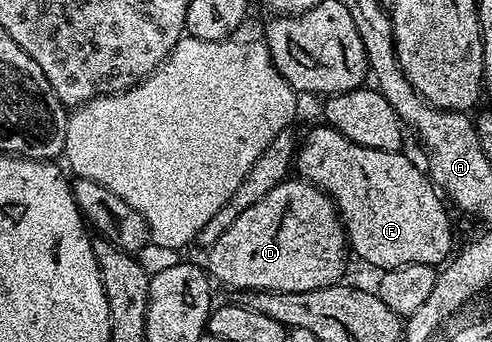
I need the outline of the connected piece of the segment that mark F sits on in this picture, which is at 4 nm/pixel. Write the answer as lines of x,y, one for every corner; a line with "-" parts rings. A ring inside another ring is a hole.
321,127
307,138
306,146
297,153
296,164
302,167
305,179
326,189
336,199
353,255
355,252
360,259
375,264
378,270
398,268
402,264
441,265
451,255
454,232
450,229
450,216
442,205
443,197
427,173
421,167
418,169
405,151
389,152
360,146
341,136
335,128

